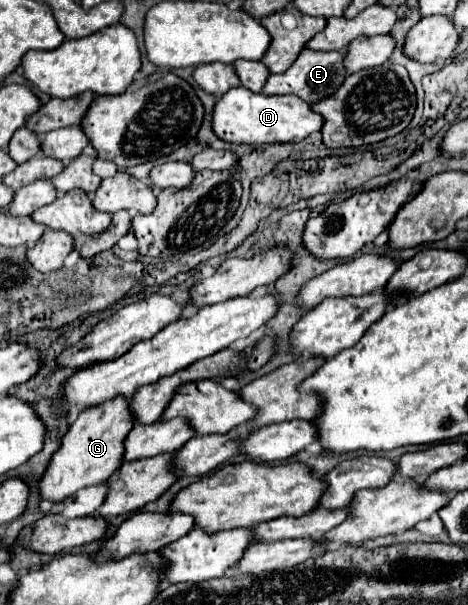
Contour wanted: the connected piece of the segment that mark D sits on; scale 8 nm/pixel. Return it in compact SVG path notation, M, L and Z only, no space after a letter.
M233 87L213 107L213 133L229 143L297 143L307 135L321 131L321 115L313 113L311 107L293 95L269 97L263 93L253 93L245 87Z

